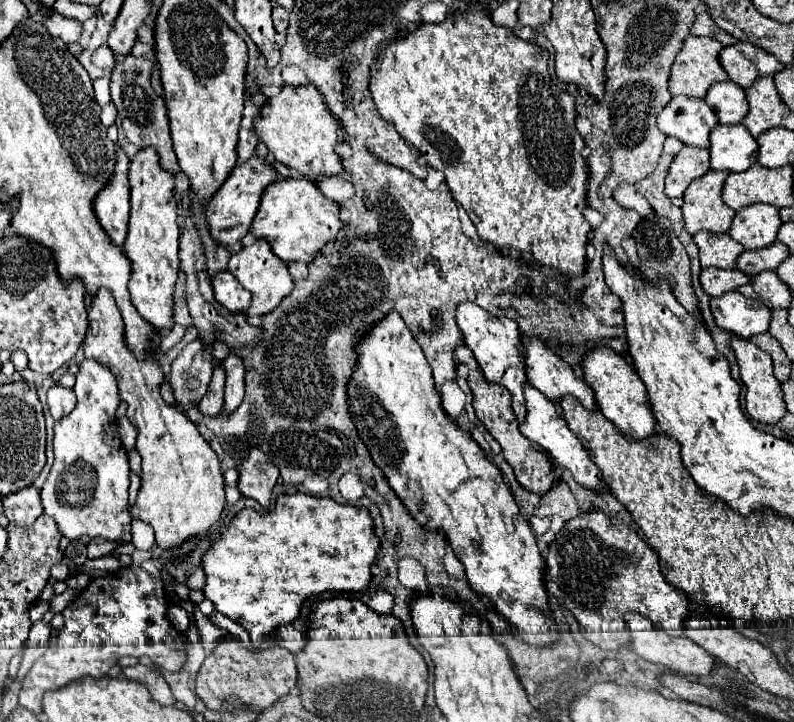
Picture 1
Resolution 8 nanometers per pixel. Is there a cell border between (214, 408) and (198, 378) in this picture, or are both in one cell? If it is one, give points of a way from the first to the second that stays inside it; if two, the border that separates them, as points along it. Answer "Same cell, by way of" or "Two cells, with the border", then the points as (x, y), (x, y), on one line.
Two cells, with the border (196, 406), (207, 394), (214, 368)

